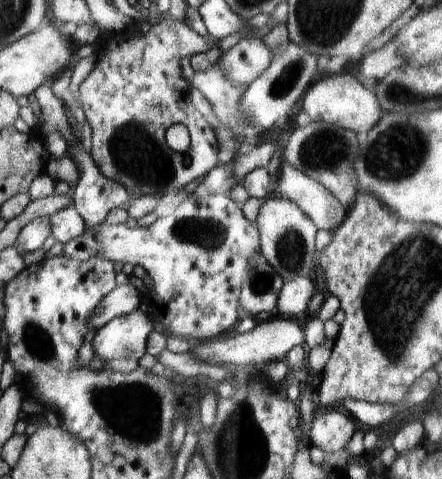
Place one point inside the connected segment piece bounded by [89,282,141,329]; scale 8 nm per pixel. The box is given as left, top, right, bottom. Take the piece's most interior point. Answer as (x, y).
(124, 299)

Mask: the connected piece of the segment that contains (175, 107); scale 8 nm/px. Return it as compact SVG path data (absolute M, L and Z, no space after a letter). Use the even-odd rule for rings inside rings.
M169 12L164 14L166 20L158 24L152 25L151 28L145 28L144 32L138 36L130 30L124 29L123 31L114 31L112 35L108 35L108 38L101 45L101 48L97 52L95 59L95 65L93 70L86 76L78 86L78 98L80 100L80 106L82 112L84 112L87 124L92 128L92 160L96 163L98 170L110 180L120 183L127 188L127 191L131 194L132 199L137 199L142 195L156 195L166 193L167 190L178 190L179 188L185 188L186 184L190 182L200 182L206 174L214 168L216 164L216 136L214 136L214 130L210 128L210 124L206 122L205 118L202 118L198 114L198 110L190 104L190 92L192 92L192 84L190 79L186 80L184 74L182 74L182 68L180 68L180 54L178 50L181 47L180 33L171 25L171 16ZM182 123L186 126L186 130L191 138L190 148L186 152L174 152L166 142L166 130L173 124Z

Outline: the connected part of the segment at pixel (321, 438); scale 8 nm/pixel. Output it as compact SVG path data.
M328 408L312 418L310 443L324 452L338 452L346 448L356 430L348 416L336 408Z

